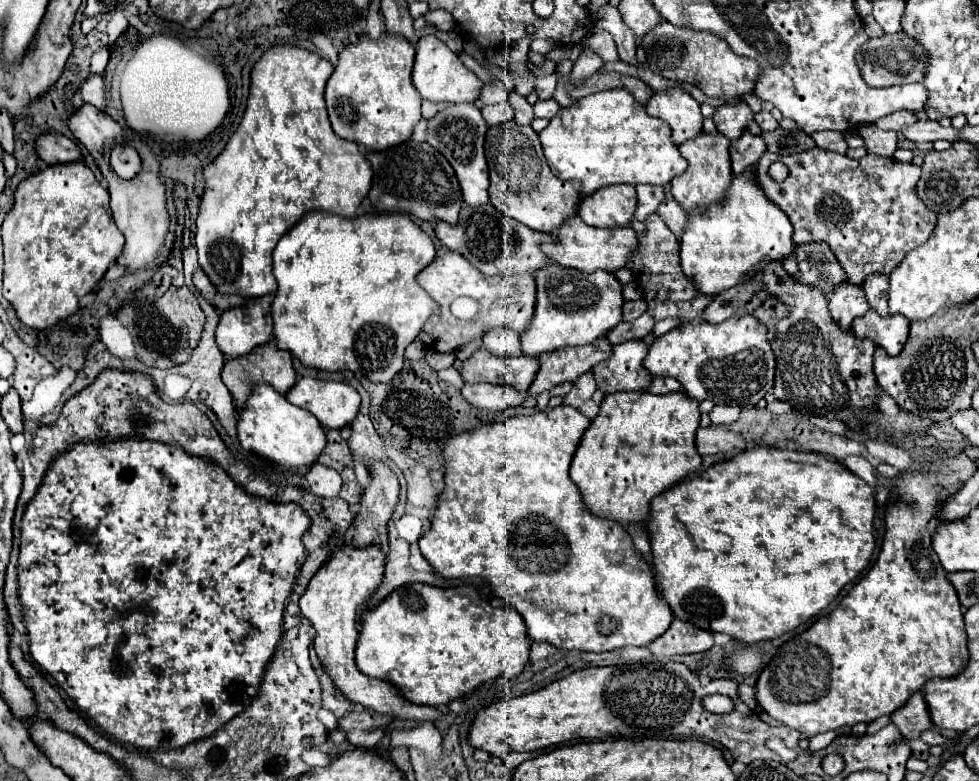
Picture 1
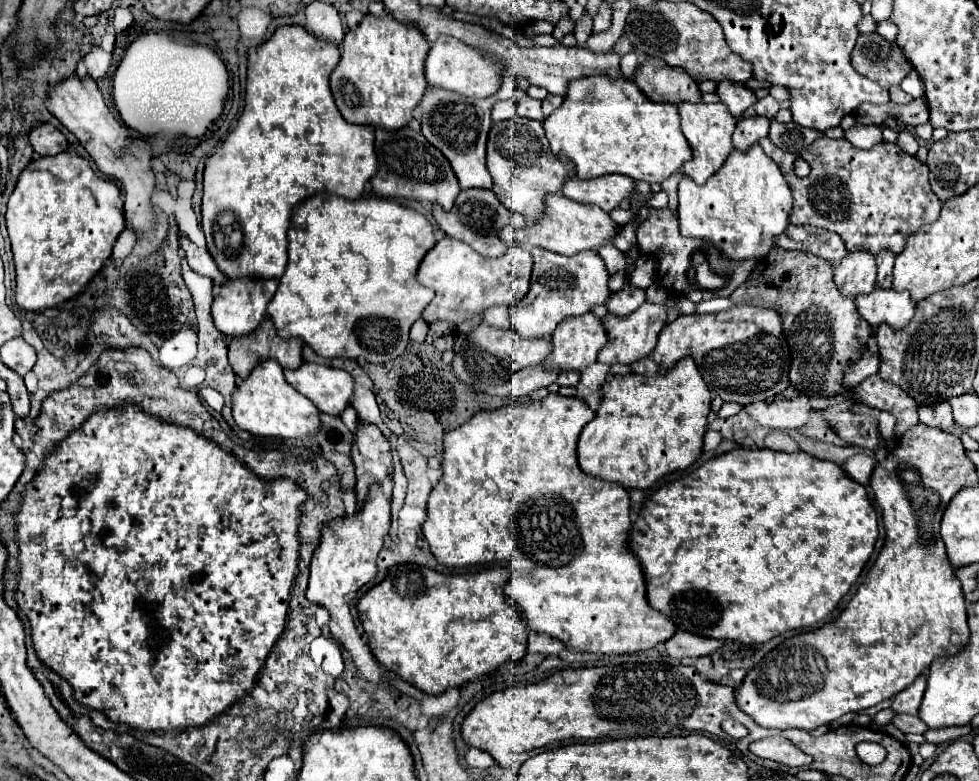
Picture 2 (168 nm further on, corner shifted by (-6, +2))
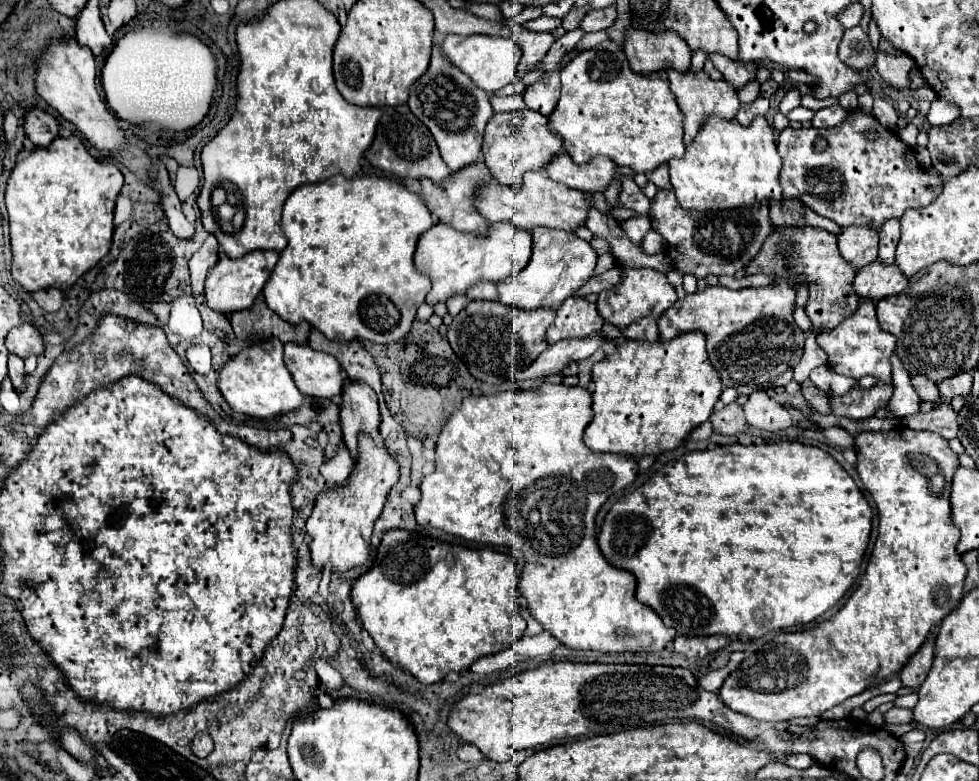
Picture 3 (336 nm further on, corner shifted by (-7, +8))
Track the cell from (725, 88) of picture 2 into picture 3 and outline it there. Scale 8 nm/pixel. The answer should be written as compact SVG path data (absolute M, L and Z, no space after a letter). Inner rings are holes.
M718 54L710 56L710 60L722 72L724 80L736 90L740 90L742 86L746 86L750 80L756 78L756 64L746 64L742 60L726 60L726 56Z

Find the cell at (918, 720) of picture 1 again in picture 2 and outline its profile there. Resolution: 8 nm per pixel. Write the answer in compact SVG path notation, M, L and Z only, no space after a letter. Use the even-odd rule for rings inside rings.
M921 674L921 678L917 678L917 682L913 682L913 686L907 686L905 690L901 690L901 694L897 694L893 698L893 710L897 714L917 714L923 694L925 694L925 686L927 686L927 674Z

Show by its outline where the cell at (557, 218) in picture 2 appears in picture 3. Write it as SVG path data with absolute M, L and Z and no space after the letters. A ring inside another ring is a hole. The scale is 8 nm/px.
M528 172L524 176L522 192L512 192L512 188L502 188L502 184L496 184L496 182L490 184L490 188L482 188L482 192L478 192L478 212L482 212L488 224L512 222L516 228L522 228L528 232L532 232L538 226L576 232L580 226L586 224L590 208L592 206L586 194L550 180L546 172Z

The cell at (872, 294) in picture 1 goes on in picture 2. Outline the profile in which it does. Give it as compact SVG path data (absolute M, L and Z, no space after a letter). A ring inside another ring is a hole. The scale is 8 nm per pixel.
M883 250L877 254L877 286L891 288L891 274L895 262L895 254L891 250Z

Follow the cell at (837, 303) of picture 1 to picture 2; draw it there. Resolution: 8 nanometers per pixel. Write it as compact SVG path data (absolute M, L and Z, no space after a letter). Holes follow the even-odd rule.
M861 250L857 254L847 254L839 262L835 268L835 284L843 296L857 298L861 294L869 294L869 290L875 288L875 274L875 256Z

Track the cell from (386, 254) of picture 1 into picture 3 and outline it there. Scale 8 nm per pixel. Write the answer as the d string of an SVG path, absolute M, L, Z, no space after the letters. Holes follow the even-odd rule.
M336 174L324 182L302 184L288 196L282 210L282 234L288 246L264 286L266 304L290 324L306 320L332 342L398 342L410 332L416 310L432 288L412 262L418 238L430 226L434 220L422 198L388 178L356 176L346 180Z

